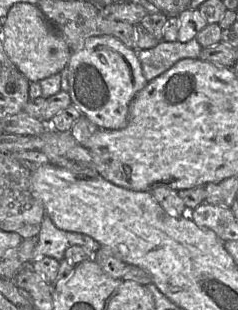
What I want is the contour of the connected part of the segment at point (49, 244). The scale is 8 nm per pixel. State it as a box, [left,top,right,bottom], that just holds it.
[31,213,101,263]

